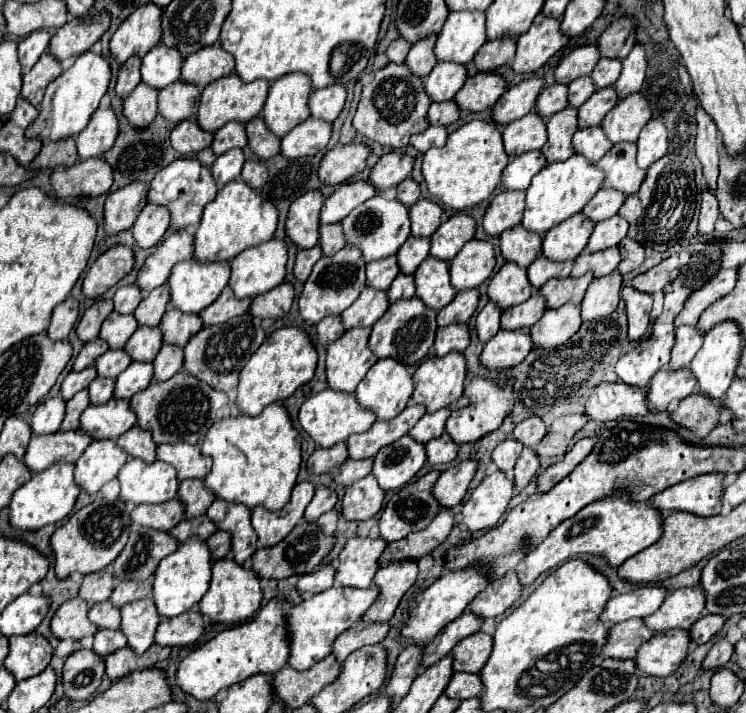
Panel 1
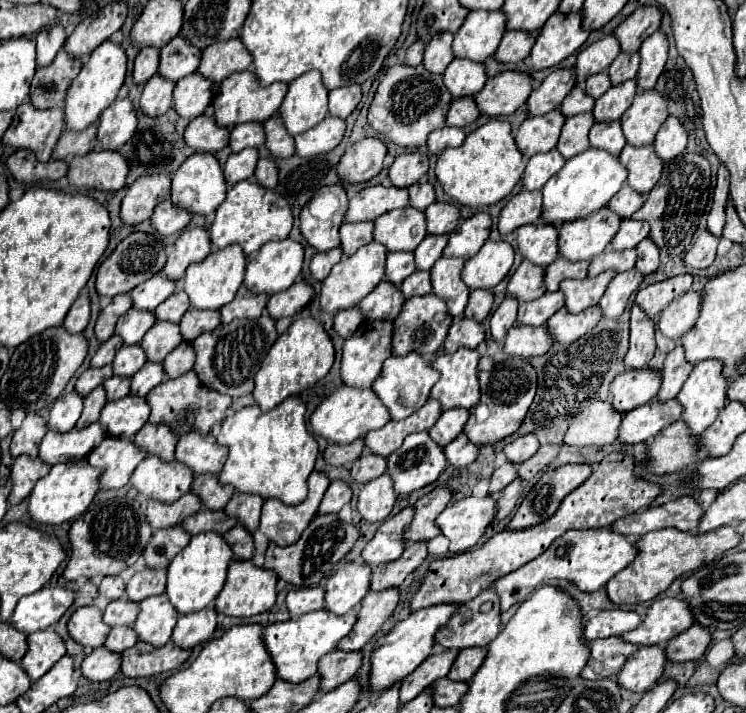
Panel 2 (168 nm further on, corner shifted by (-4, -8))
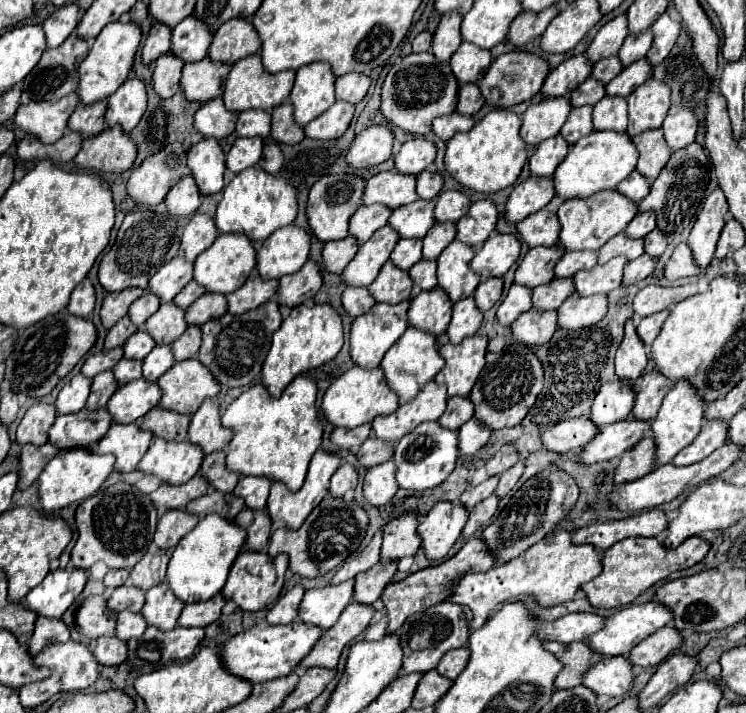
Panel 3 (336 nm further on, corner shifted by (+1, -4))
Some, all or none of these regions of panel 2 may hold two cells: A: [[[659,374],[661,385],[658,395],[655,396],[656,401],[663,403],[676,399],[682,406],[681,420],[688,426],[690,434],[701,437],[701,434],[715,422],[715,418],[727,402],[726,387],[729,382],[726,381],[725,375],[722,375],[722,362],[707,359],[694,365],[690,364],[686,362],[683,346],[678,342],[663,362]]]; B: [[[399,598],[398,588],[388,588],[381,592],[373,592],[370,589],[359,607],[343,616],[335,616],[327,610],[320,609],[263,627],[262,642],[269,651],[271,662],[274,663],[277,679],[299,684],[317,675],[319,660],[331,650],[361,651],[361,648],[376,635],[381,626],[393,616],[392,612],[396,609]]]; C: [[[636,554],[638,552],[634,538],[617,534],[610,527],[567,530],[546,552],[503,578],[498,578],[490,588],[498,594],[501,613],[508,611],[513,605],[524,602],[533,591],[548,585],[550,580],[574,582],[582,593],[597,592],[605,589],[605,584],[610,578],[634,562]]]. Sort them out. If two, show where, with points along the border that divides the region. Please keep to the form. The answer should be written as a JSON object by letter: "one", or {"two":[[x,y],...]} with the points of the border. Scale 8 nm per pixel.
{"A":{"two":[[693,365],[675,396],[676,398]]},"B":{"two":[[357,609],[356,620],[352,628],[335,648]]},"C":"one"}

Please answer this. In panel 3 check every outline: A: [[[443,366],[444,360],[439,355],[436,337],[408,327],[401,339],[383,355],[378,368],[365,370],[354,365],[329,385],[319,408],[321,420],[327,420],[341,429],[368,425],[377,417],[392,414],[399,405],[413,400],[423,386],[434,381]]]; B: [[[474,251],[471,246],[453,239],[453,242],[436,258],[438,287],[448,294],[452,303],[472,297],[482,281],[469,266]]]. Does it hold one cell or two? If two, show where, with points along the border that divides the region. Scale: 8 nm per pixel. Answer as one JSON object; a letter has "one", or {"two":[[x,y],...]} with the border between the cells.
{"A":{"two":[[378,368],[381,371],[384,382],[397,397],[399,404]]},"B":"one"}

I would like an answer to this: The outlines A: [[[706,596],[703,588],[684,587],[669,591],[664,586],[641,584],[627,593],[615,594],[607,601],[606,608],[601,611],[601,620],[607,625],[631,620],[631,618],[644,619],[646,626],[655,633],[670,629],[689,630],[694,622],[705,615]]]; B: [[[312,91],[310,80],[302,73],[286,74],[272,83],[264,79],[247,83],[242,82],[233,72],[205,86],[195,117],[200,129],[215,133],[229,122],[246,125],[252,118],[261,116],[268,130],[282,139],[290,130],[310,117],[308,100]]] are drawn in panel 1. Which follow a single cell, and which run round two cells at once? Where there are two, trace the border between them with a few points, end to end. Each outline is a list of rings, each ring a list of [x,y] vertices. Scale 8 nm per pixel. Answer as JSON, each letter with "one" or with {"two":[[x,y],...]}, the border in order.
{"A":{"two":[[669,591],[657,609],[642,618]]},"B":{"two":[[270,83],[265,99],[260,115]]}}

